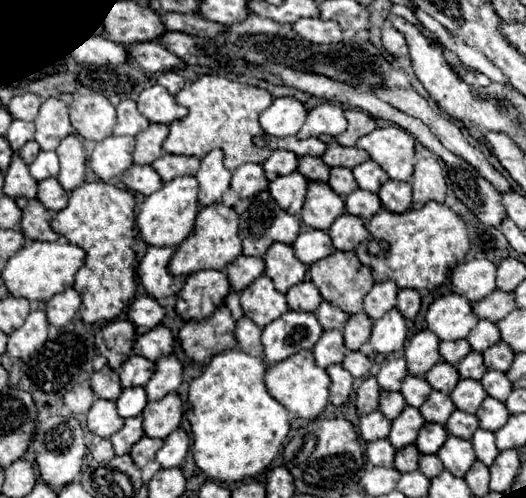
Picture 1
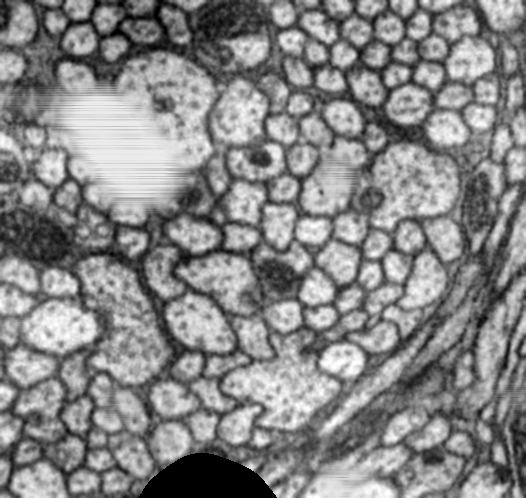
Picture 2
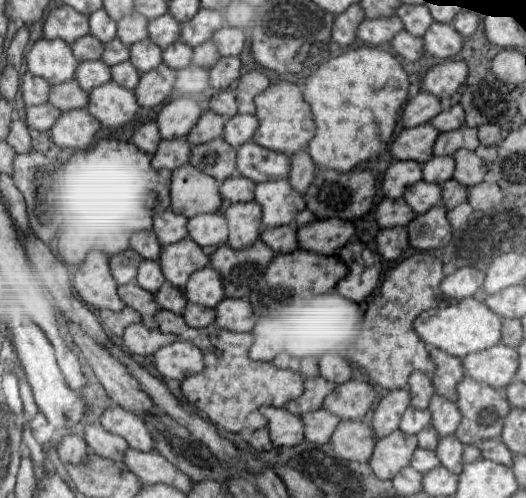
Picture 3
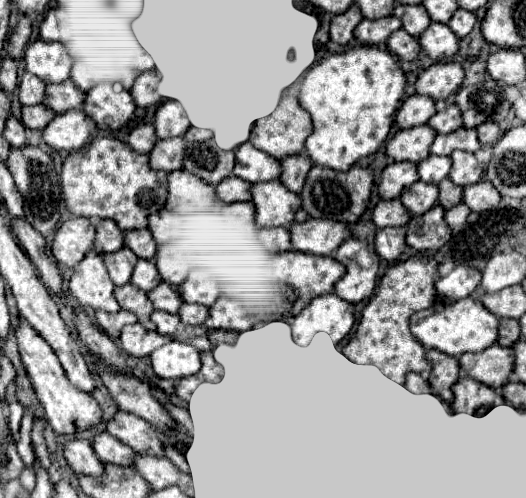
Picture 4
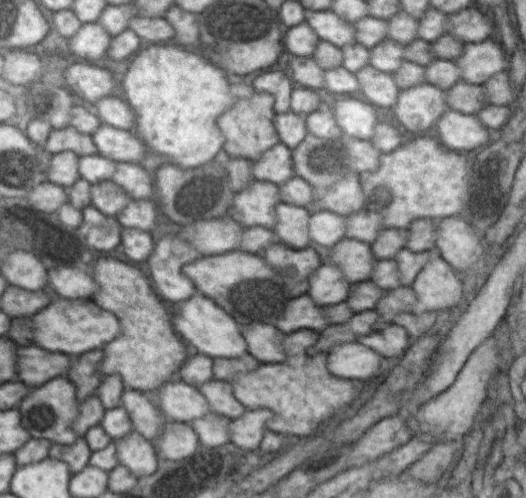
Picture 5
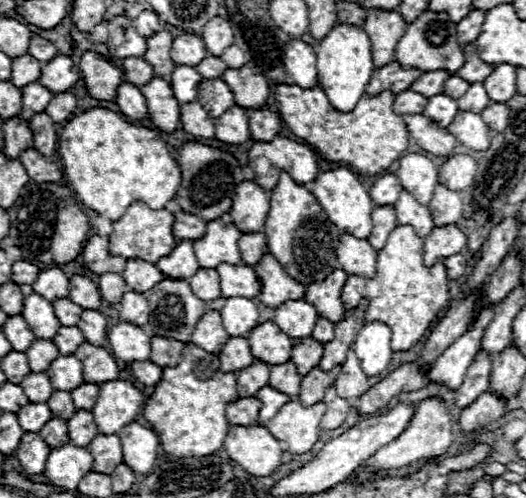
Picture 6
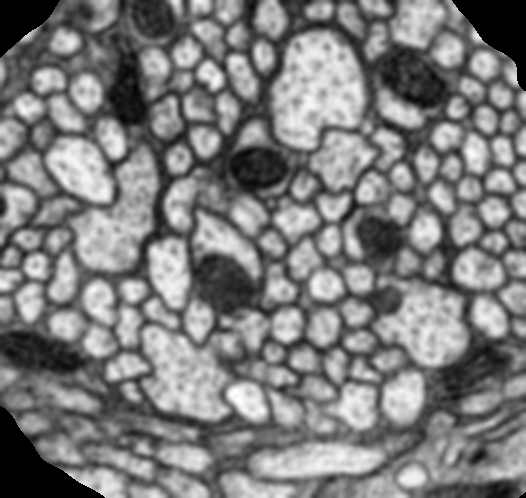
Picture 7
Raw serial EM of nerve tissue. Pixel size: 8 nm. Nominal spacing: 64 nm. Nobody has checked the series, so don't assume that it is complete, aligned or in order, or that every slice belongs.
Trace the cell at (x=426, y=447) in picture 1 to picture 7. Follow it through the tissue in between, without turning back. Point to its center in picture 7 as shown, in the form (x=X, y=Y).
(x=503, y=152)

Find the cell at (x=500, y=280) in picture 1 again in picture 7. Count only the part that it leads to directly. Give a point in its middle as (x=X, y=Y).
(x=523, y=329)

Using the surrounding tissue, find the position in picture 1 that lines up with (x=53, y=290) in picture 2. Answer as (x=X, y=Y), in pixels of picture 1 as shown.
(x=55, y=304)

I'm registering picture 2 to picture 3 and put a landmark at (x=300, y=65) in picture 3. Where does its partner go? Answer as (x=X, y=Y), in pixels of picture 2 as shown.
(x=225, y=65)

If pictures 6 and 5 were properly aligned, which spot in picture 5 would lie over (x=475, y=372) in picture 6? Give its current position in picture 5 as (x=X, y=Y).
(x=380, y=465)

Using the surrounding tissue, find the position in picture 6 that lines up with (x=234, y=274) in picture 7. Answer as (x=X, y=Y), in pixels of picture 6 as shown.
(x=300, y=248)

